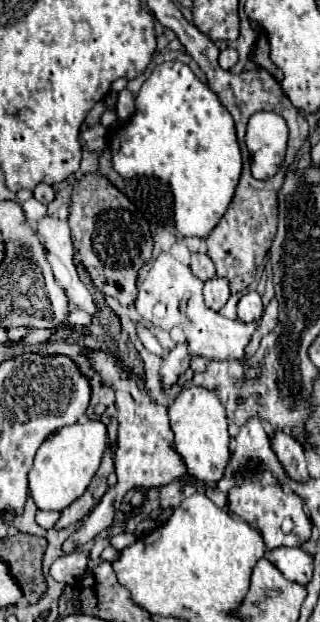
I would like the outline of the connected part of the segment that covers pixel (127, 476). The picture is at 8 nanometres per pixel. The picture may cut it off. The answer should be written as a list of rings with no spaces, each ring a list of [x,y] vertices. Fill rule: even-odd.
[[[83,344],[83,356],[89,360],[91,368],[101,376],[103,386],[111,388],[115,394],[115,406],[117,406],[117,420],[119,420],[119,432],[117,432],[117,450],[115,450],[115,472],[119,482],[113,488],[107,488],[105,496],[95,504],[95,508],[81,520],[81,526],[63,542],[61,550],[65,554],[71,554],[79,546],[85,546],[89,540],[93,540],[99,532],[111,526],[117,504],[121,506],[123,496],[139,488],[141,484],[147,484],[147,488],[161,488],[167,486],[175,480],[183,480],[187,470],[183,460],[173,452],[171,442],[173,442],[173,432],[169,428],[169,416],[167,408],[157,404],[141,386],[139,382],[119,364],[117,356],[109,350],[99,350]]]

